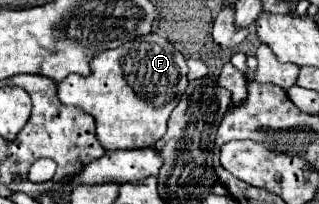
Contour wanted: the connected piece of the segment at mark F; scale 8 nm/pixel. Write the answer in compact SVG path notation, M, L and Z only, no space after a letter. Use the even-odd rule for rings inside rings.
M153 32L93 56L89 66L89 76L67 76L59 84L59 100L79 106L95 118L97 140L107 152L155 144L165 134L167 120L187 88L185 56L167 38Z

